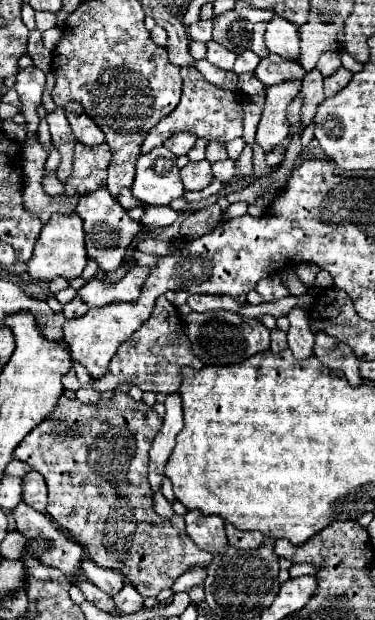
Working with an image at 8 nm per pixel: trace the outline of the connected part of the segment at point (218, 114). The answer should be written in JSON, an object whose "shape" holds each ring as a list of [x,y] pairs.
{"shape":[[[181,68],[181,76],[183,76],[181,102],[169,116],[165,116],[157,126],[153,126],[153,130],[149,130],[141,146],[141,154],[147,154],[155,146],[161,146],[171,134],[181,130],[189,130],[209,142],[229,142],[243,134],[243,100],[239,94],[209,84],[197,68]]]}

